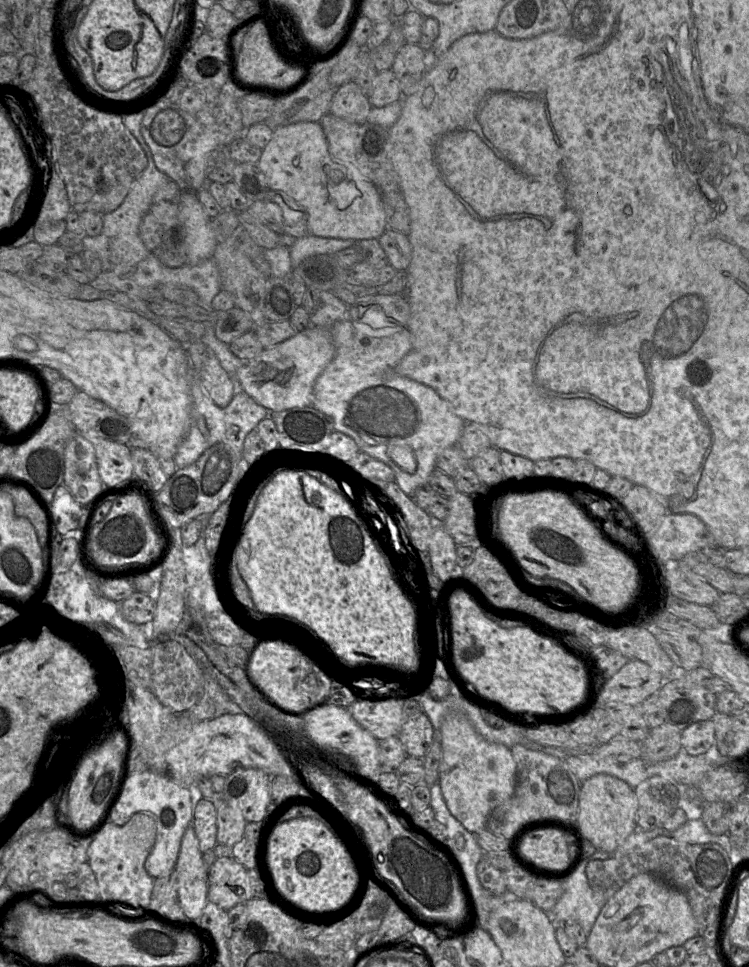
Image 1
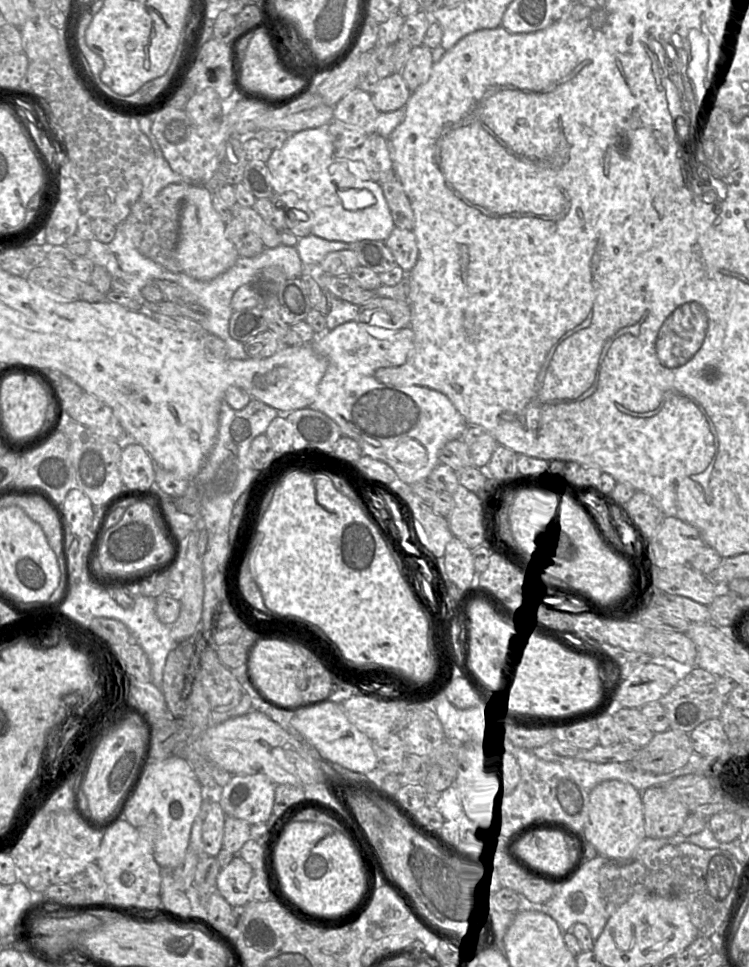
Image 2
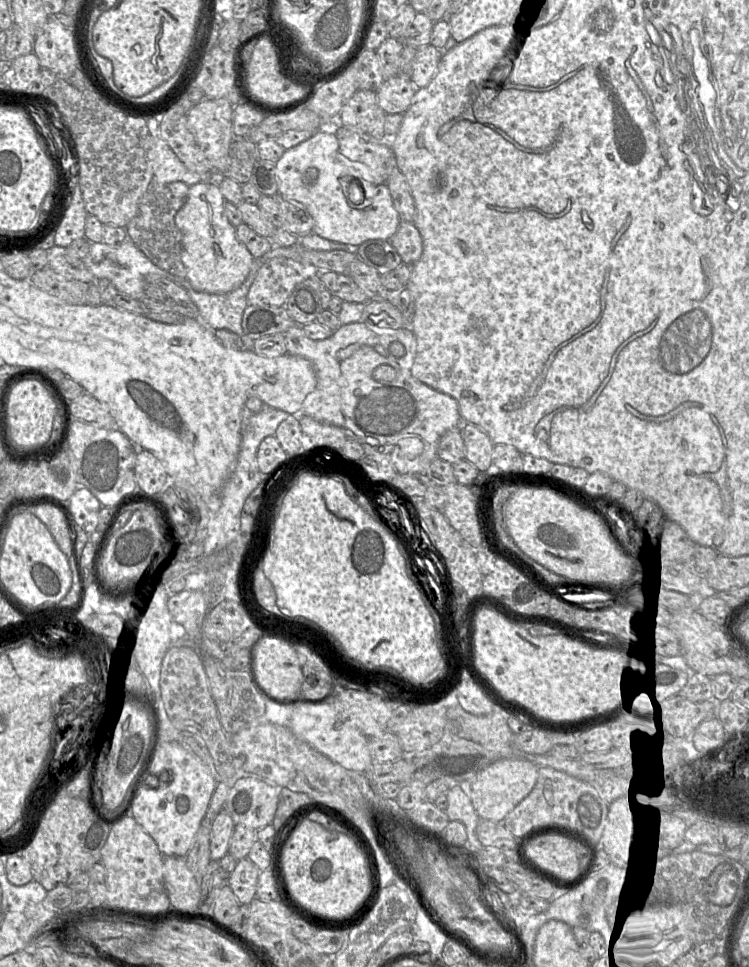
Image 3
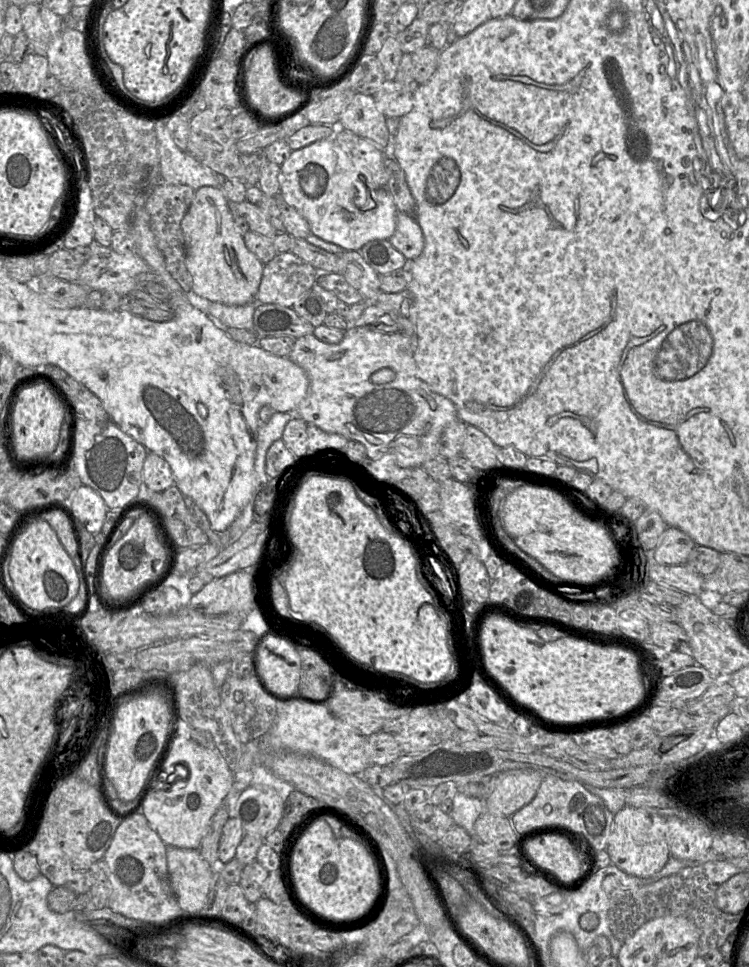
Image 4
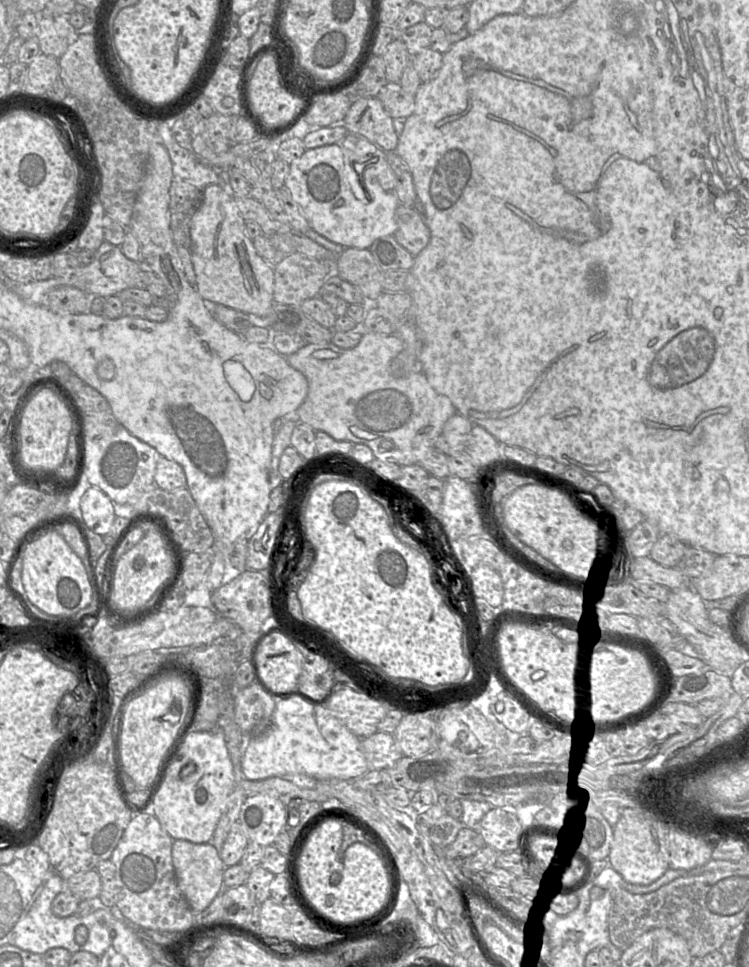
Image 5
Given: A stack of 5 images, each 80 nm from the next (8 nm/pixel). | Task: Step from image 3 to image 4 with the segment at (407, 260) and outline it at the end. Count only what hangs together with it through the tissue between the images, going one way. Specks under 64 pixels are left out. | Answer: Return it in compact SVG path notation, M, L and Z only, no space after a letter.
M402 212L397 213L396 230L389 241L408 261L416 259L425 244L423 231L415 216Z

